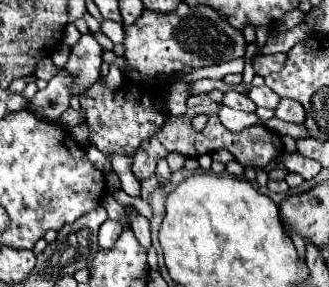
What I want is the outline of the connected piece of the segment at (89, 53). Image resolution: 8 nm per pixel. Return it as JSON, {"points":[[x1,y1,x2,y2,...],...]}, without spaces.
{"points":[[90,33,82,35,80,41,72,47,66,65,62,67,70,77,76,79,76,83,70,89,72,95,82,95,88,87,92,87,100,79,100,65,102,65,102,47]]}

